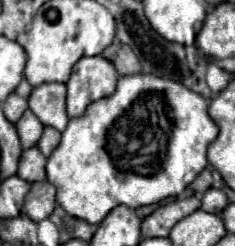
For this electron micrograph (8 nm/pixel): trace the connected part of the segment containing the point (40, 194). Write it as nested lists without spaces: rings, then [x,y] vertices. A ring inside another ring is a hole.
[[[42,180],[32,184],[22,212],[34,222],[40,222],[52,214],[54,206],[56,206],[56,188],[48,180]]]

